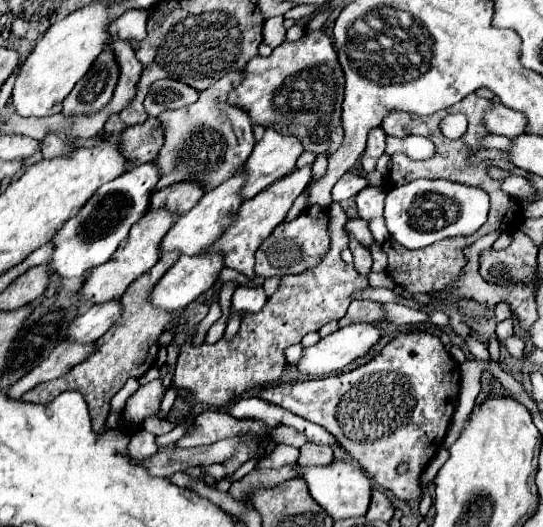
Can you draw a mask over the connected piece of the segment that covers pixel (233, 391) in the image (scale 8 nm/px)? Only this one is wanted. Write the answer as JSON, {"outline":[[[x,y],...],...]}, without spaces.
{"outline":[[[340,203],[330,205],[330,237],[332,247],[326,253],[326,261],[318,269],[308,269],[300,275],[282,277],[280,289],[268,297],[268,303],[260,313],[246,313],[240,323],[240,331],[232,341],[220,339],[214,345],[202,343],[198,347],[190,345],[190,339],[182,345],[174,387],[184,389],[196,401],[212,407],[228,407],[242,393],[268,387],[278,383],[288,373],[288,361],[284,351],[302,341],[302,331],[318,331],[330,321],[342,319],[350,305],[350,295],[358,289],[368,287],[368,279],[358,275],[354,265],[342,261],[342,249],[348,247],[348,233],[344,229],[348,217]]]}

